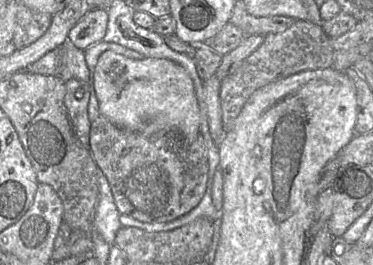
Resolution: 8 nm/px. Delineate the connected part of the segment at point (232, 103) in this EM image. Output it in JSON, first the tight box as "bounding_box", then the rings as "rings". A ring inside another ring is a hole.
{"bounding_box":[220,19,333,131],"rings":[[[297,19],[285,31],[267,34],[263,43],[221,81],[220,103],[225,131],[233,128],[243,106],[256,90],[301,71],[333,67],[333,63],[331,39],[320,25],[309,20]]]}

